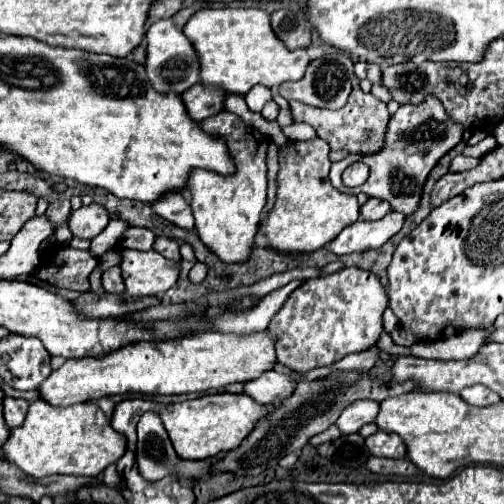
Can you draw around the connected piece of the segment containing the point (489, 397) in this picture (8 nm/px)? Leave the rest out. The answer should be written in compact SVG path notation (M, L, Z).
M472 385L472 387L466 387L466 389L460 391L460 397L462 397L466 403L476 405L476 407L494 405L494 403L500 401L500 397L498 397L492 389L484 387L484 385Z

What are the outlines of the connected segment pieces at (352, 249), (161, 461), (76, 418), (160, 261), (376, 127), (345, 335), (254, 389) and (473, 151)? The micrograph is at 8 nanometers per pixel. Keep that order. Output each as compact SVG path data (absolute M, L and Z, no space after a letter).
M390 211L380 221L356 221L348 225L328 247L336 255L348 255L366 249L382 247L404 225L404 215Z
M148 411L140 417L138 421L138 447L136 447L136 463L138 463L138 469L142 473L144 479L148 481L158 481L170 473L178 475L180 477L180 483L186 485L186 487L192 487L192 479L200 477L200 475L208 475L210 471L210 465L216 463L216 457L214 459L204 459L204 461L184 461L176 455L170 439L168 439L168 433L162 425L162 419L158 415L154 415L154 411Z
M42 399L30 403L24 425L12 429L10 439L2 447L4 459L32 477L55 474L98 477L108 465L116 463L124 451L126 437L112 429L108 417L96 403L50 407Z
M122 249L122 277L130 297L148 297L166 293L180 275L180 263L162 257L156 251Z
M360 87L352 89L348 103L338 111L318 109L300 101L290 101L290 111L294 121L312 125L316 129L316 135L330 145L330 161L340 161L350 153L372 155L384 147L384 135L388 129L390 113L386 109L386 103L376 99L372 93L364 93Z
M346 267L340 273L324 275L320 279L308 279L302 287L298 287L288 301L282 305L282 309L272 317L268 331L278 335L276 343L276 355L278 361L292 371L308 373L318 367L328 367L340 361L342 357L350 353L360 353L370 349L378 343L382 333L382 313L388 307L388 293L380 279L372 271L364 271L358 267Z
M270 371L264 373L260 379L248 381L244 385L244 393L256 399L260 405L270 405L276 399L288 399L294 393L294 387L296 383L292 381L292 377Z
M488 135L474 146L467 145L462 154L464 156L479 158L494 150L497 146L496 139L492 135Z

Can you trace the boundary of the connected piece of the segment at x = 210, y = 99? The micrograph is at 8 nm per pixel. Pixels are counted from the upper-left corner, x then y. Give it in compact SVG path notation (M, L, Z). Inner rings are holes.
M196 83L182 95L182 99L190 117L200 123L202 119L208 119L224 111L226 95L228 93L220 87L208 87L208 85Z

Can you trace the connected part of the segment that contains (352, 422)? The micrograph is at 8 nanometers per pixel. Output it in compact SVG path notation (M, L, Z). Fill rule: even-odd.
M356 401L344 409L336 425L340 427L342 433L358 433L362 425L376 421L378 409L380 409L380 403L376 401Z

